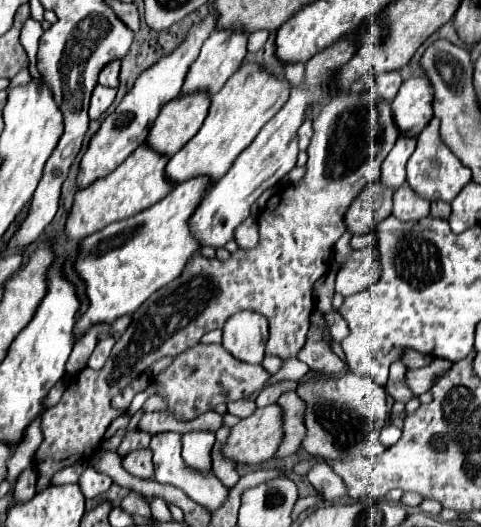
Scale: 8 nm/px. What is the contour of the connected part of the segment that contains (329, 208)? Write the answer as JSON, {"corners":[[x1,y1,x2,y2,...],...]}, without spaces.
{"corners":[[349,93,339,95,327,103,321,113,313,119,313,137,307,147,309,161,305,165,305,175,299,183,289,185,279,195,273,195,267,201,265,211,259,217,259,243,253,249,247,251,235,251,227,261,219,259,205,259,199,253,189,259,185,265,185,271,181,277,175,279,175,283,169,283,169,287,161,287,149,303,141,305,141,311,133,315,131,325,123,333,123,339,115,343,111,357,107,359,105,367,99,371,93,371,85,367,77,379,65,389,61,401,53,407,49,407,41,415,41,431,43,441,39,449,35,451,35,465,37,465,37,491,43,491,51,485,51,477,65,469,67,465,73,465,75,461,89,459,103,441,103,435,107,427,111,425,123,411,115,409,109,403,113,395,119,395,139,373,147,371,155,361,159,361,165,355,179,355,181,351,193,347,199,343,199,339,213,329,221,329,225,321,239,313,239,311,257,311,269,319,269,341,267,341,267,353,279,355,281,359,295,357,301,347,305,345,307,331,309,331,309,315,315,309,313,303,313,285,317,279,321,279,327,273,329,257,335,247,335,243,341,239,341,235,347,231,343,217,349,209,349,203,361,193,361,189,369,183,371,177,379,177,379,167,387,153,391,151,395,143,397,127,391,117,391,105,381,99,375,93]]}

